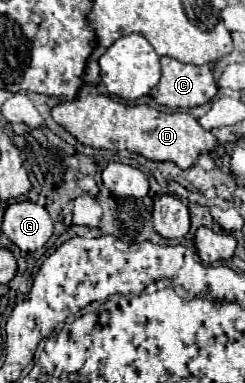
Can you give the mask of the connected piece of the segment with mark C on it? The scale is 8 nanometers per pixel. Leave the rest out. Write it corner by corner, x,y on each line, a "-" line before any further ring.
160,57
162,77
156,85
156,101
172,109
190,109
208,103
218,85
208,65
188,65
172,57

